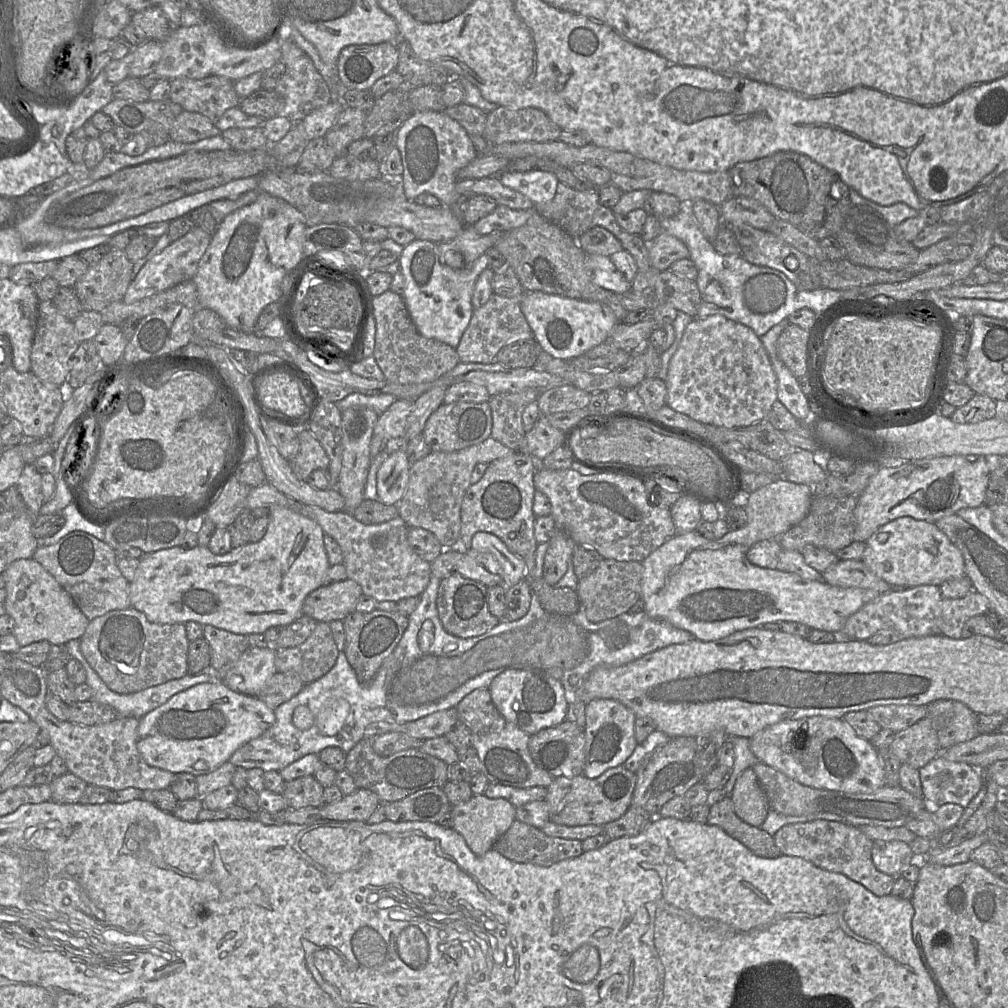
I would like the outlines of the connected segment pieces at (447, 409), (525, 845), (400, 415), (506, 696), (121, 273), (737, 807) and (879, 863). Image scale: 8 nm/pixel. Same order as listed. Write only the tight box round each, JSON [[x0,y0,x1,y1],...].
[[423,402,492,452],[492,819,584,867],[373,399,414,440],[488,670,572,735],[74,249,133,313],[730,768,770,827],[872,841,917,879]]

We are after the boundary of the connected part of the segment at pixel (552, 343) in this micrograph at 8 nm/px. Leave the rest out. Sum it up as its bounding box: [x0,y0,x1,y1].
[520,291,618,361]

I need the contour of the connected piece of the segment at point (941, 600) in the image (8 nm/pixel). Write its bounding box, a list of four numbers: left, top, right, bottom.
[839,585,990,640]

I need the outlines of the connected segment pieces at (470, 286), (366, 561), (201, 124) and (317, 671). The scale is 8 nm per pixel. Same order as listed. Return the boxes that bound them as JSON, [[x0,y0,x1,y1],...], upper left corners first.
[[398,239,489,349],[246,482,431,602],[170,110,221,143],[277,622,339,684]]

